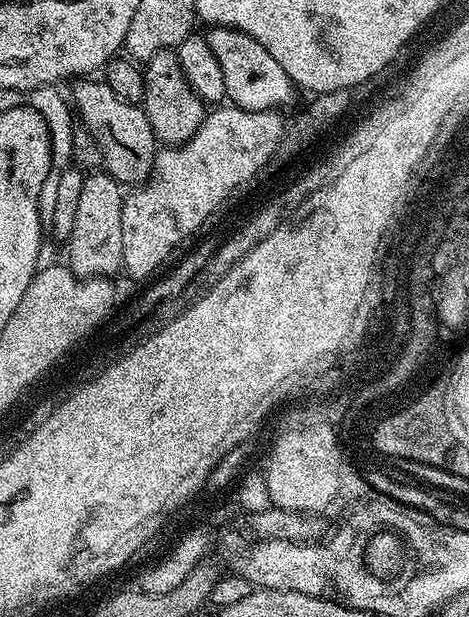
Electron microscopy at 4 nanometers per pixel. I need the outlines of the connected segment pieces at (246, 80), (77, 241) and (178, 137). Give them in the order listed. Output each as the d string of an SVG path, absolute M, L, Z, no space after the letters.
M212 26L207 31L210 50L218 58L218 66L222 66L222 78L226 78L224 95L235 107L251 112L271 112L283 109L283 104L291 102L294 93L292 79L278 62L274 62L274 58L270 58L266 46L254 42L254 38L242 34L237 28Z
M92 170L85 175L84 181L82 182L82 195L80 195L78 201L78 210L74 213L74 230L68 235L66 241L66 247L68 247L68 260L66 259L66 266L75 275L79 276L81 280L89 280L95 276L103 276L105 278L115 277L115 272L118 273L124 267L124 259L122 258L122 206L124 205L125 193L122 191L122 185L120 181L109 176L107 171L104 170Z
M167 48L154 54L146 62L144 74L144 98L142 107L157 141L164 146L185 144L197 132L206 115L206 105L182 74L182 66L178 62L175 51Z

